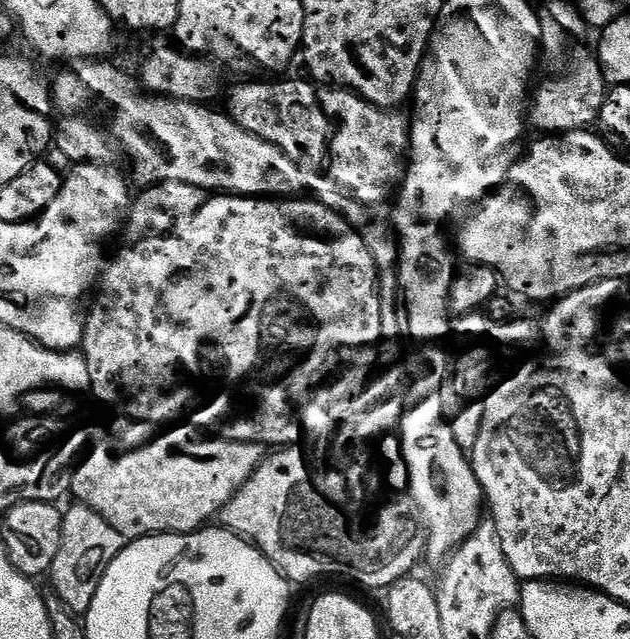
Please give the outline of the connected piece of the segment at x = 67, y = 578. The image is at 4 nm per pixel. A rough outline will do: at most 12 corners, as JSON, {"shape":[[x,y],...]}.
{"shape":[[94,510],[62,515],[53,593],[84,616],[124,539]]}

